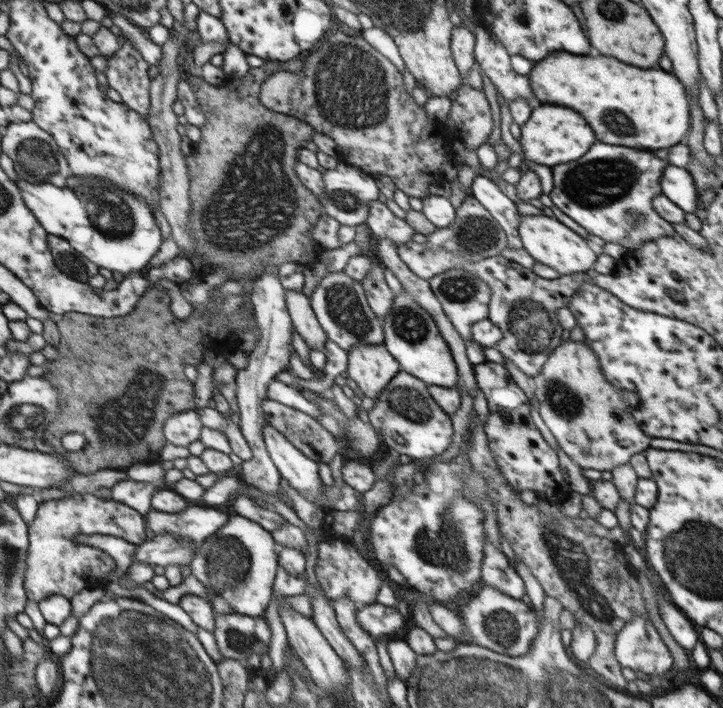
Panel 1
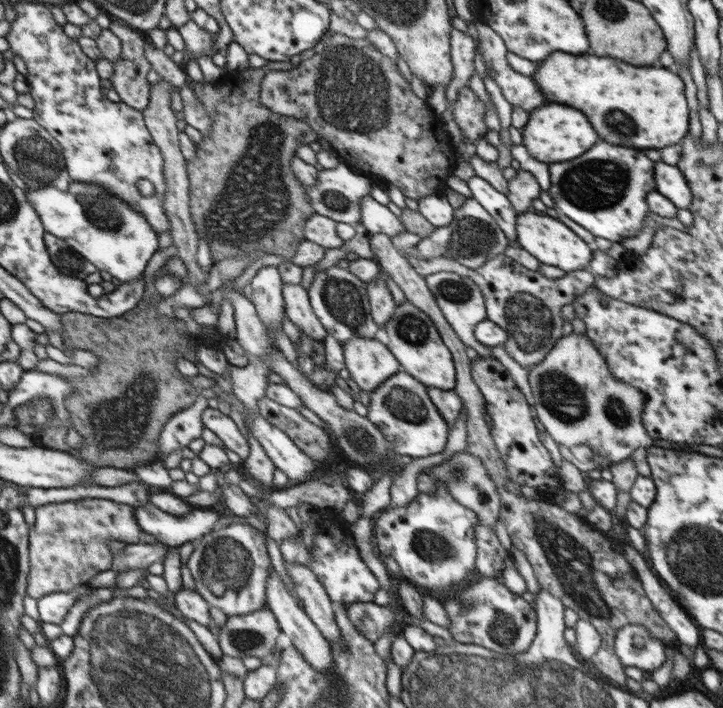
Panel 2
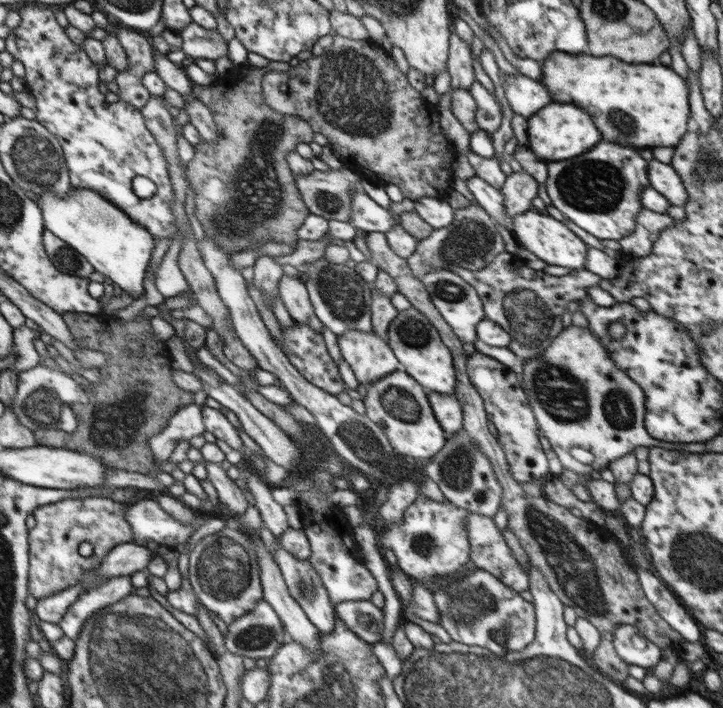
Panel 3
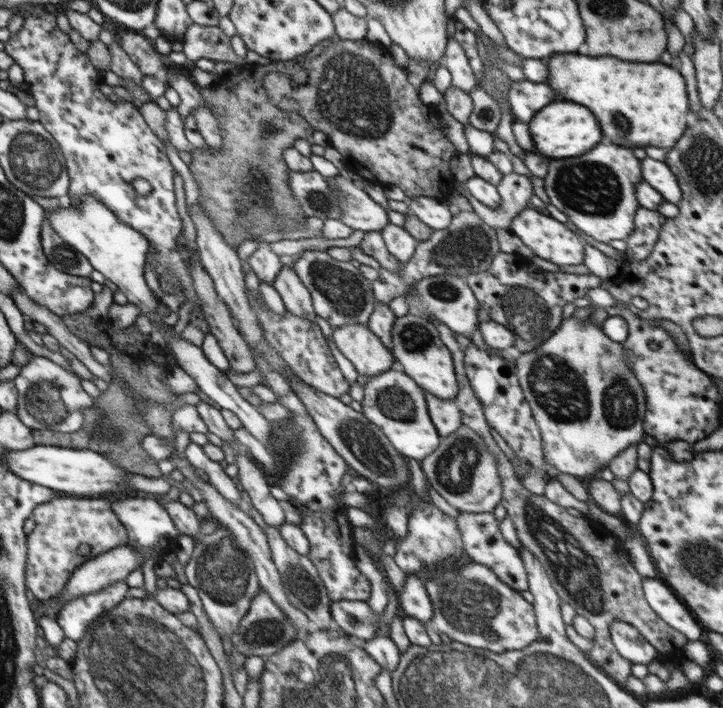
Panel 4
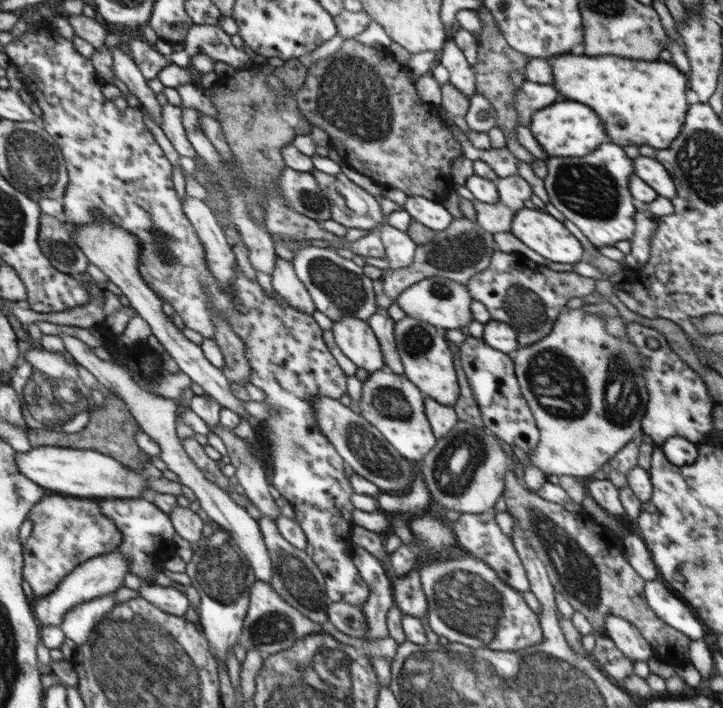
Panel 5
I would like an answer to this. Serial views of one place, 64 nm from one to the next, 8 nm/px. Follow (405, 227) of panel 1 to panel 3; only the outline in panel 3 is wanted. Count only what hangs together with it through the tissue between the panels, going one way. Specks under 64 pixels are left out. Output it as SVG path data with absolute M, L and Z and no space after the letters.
M362 189L352 191L349 224L366 233L387 233L392 227L398 226L398 223L390 215L390 212L386 208L379 206Z

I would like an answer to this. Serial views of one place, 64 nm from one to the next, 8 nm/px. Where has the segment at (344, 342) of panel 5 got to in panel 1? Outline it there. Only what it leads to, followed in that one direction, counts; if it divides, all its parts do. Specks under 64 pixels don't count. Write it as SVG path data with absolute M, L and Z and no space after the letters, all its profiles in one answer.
M384 344L354 345L347 353L349 382L351 391L356 396L369 396L376 400L378 393L382 392L388 382L402 370L398 361L390 355Z

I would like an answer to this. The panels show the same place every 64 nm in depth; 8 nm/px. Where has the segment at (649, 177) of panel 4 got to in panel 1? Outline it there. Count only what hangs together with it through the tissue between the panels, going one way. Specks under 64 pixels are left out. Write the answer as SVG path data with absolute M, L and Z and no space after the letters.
M666 165L662 171L662 194L686 213L695 213L698 203L698 190L694 178L687 169L675 165Z

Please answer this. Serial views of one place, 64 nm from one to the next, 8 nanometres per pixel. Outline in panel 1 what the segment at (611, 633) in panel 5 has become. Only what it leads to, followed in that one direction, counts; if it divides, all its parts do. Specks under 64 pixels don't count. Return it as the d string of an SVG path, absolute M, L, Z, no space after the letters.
M641 617L628 622L616 636L615 655L624 668L664 676L674 658L652 622Z

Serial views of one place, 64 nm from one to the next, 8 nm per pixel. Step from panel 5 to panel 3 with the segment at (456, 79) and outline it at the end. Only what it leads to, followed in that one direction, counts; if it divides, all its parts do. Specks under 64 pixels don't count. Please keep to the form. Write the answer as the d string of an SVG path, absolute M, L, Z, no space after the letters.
M456 32L449 38L447 72L451 76L451 90L468 90L475 82L475 73L471 48Z

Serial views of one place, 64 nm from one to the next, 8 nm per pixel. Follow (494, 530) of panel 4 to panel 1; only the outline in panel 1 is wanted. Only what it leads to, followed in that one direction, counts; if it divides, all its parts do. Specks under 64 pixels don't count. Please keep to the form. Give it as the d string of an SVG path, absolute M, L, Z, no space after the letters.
M488 535L484 541L483 560L481 565L481 581L486 586L520 600L525 594L525 583L517 574L500 548L494 545Z

